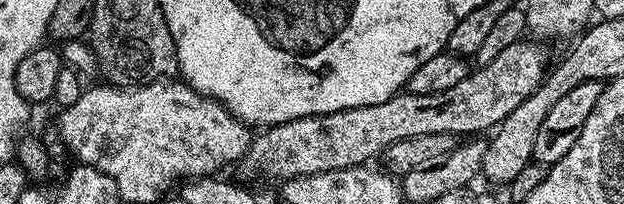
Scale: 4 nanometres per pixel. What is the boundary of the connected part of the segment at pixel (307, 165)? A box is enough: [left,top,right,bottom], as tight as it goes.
[239,39,545,179]

